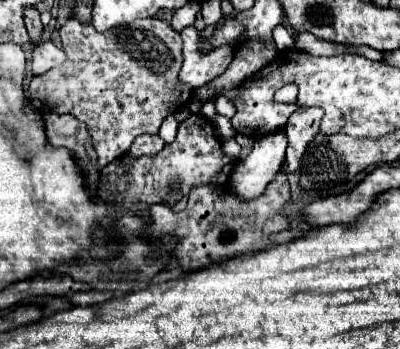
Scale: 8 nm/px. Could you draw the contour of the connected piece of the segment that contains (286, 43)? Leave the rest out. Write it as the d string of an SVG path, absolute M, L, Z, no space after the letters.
M278 25L278 29L274 29L274 43L278 45L280 51L294 47L294 39L292 39L292 35L286 31L284 25Z

